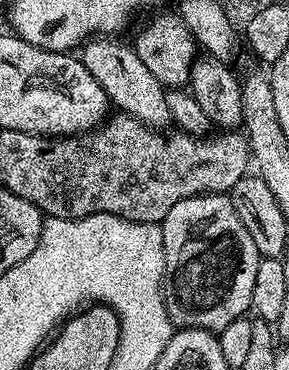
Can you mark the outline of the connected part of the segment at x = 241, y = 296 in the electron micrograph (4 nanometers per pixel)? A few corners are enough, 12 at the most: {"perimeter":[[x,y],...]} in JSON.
{"perimeter":[[227,194],[178,201],[164,238],[177,328],[249,314],[262,256]]}

